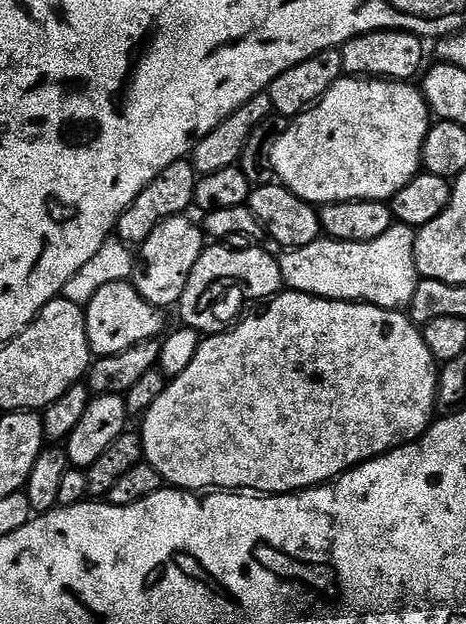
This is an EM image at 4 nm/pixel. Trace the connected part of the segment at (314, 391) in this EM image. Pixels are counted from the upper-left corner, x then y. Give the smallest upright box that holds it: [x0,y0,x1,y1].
[140,291,439,495]

